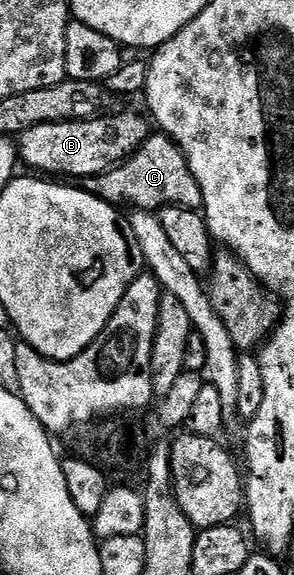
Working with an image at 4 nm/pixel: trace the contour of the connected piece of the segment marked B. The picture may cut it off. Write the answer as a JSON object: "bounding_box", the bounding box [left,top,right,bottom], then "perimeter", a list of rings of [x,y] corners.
{"bounding_box":[19,113,150,179],"perimeter":[[[115,113],[91,117],[89,121],[42,123],[38,127],[32,127],[30,131],[19,134],[19,160],[23,164],[25,161],[32,168],[29,170],[37,174],[55,175],[60,179],[83,179],[107,173],[109,169],[132,156],[150,133],[149,122],[144,122],[138,114]]]}

